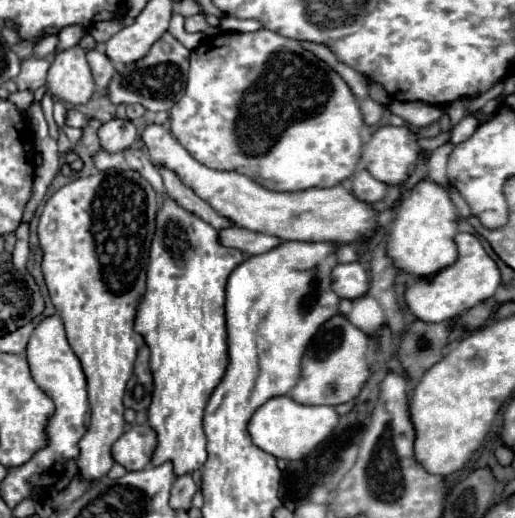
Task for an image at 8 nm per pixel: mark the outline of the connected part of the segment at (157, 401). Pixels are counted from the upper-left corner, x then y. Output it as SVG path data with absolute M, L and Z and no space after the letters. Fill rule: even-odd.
M167 195L157 215L157 231L149 251L147 265L147 291L137 305L135 331L143 335L151 351L153 373L153 399L147 411L149 427L157 433L157 447L151 465L171 461L177 477L193 473L207 461L203 439L203 411L213 389L221 381L227 367L227 331L225 331L225 283L229 273L245 259L241 251L217 243L217 229L195 217L193 213L177 207Z

